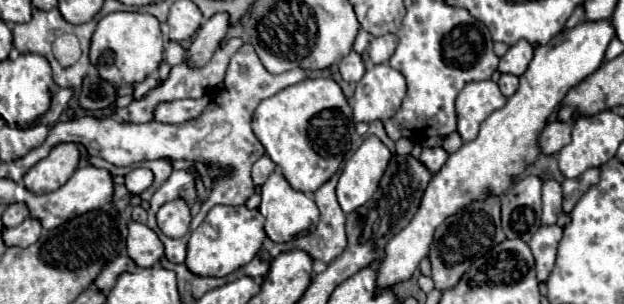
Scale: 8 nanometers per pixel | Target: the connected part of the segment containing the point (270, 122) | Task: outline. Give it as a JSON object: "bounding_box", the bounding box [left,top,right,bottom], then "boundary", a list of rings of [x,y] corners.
{"bounding_box":[253,79,355,193],"boundary":[[[305,79],[259,103],[253,117],[253,133],[263,143],[267,155],[275,161],[277,169],[291,183],[291,187],[303,193],[313,193],[341,167],[341,161],[351,143],[351,135],[355,133],[355,121],[341,87],[333,79]]]}

